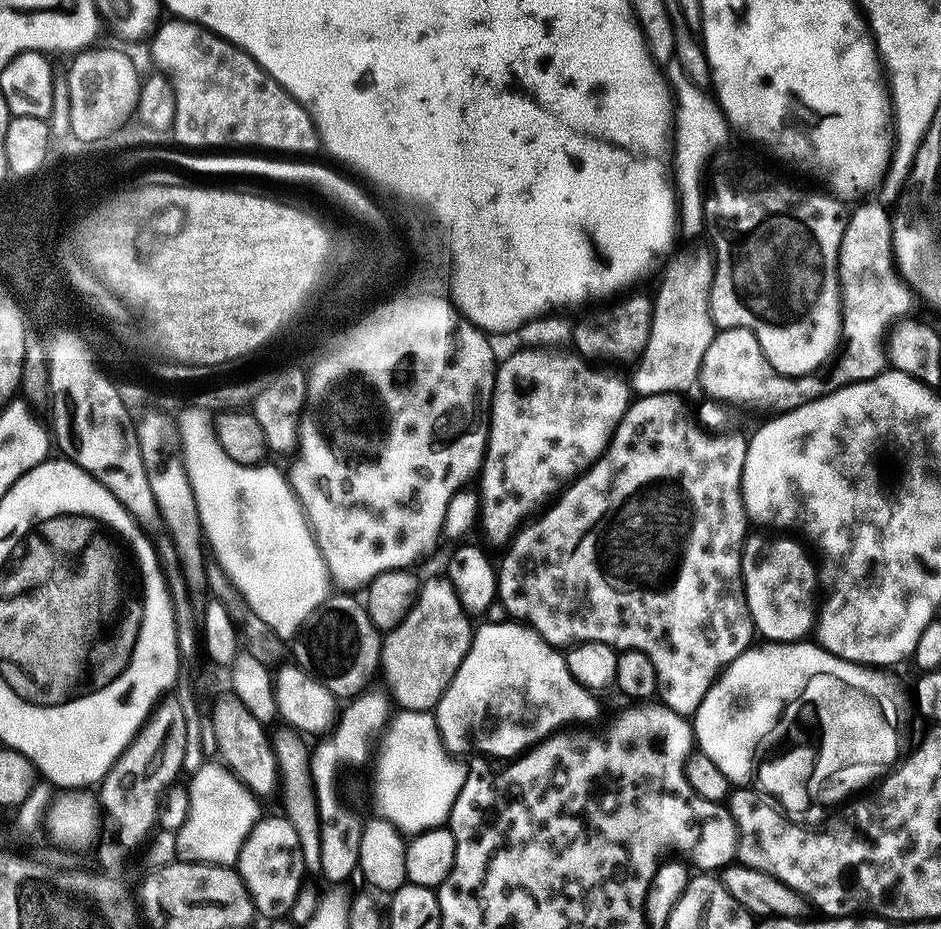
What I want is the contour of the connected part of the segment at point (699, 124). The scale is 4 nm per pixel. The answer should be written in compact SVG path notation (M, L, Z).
M676 58L668 60L664 73L674 101L672 176L677 193L678 224L680 234L687 240L694 240L704 230L704 190L700 188L702 168L710 156L723 146L730 133L730 125L719 103L709 93L704 94L704 90L684 74Z

